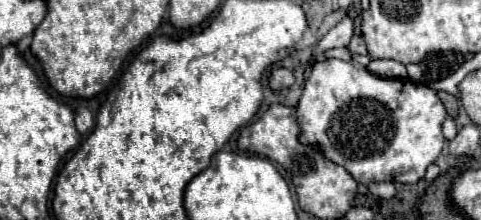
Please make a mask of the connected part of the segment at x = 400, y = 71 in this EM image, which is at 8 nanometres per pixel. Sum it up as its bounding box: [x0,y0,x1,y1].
[367,60,407,78]

